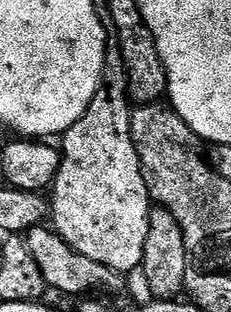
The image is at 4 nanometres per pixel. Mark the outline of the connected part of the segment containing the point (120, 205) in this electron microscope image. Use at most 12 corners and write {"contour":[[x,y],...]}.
{"contour":[[104,67],[61,137],[49,220],[128,274],[153,201],[127,69]]}

